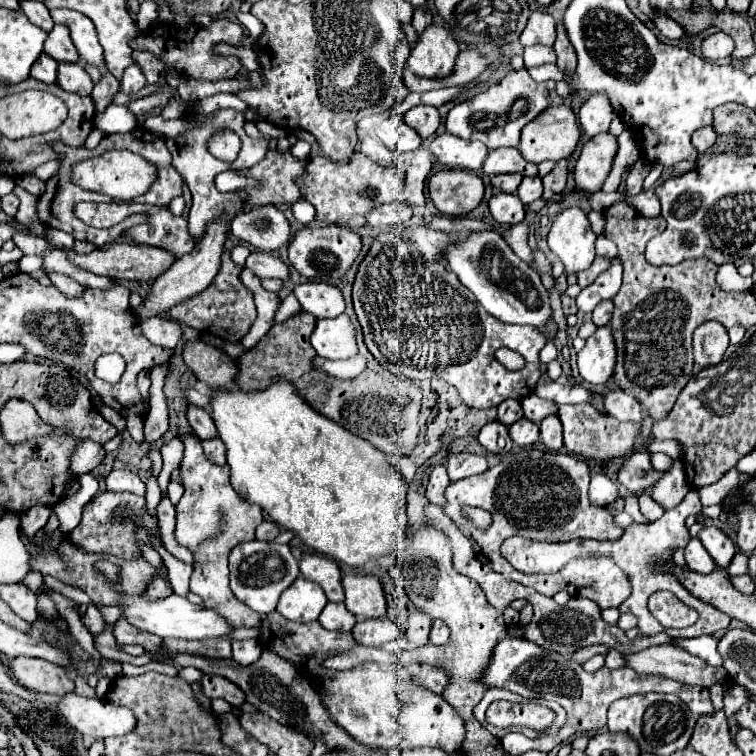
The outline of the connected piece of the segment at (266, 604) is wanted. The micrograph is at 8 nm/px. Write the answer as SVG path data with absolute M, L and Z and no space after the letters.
M248 541L236 545L230 553L230 589L238 601L248 605L252 611L268 615L276 611L278 597L284 589L288 589L298 577L298 561L292 557L288 545L280 545L274 541Z

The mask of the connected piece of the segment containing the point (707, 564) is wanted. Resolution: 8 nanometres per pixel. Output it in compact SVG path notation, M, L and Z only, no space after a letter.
M696 537L690 539L690 543L684 547L684 555L686 555L686 565L696 573L706 575L706 573L712 573L716 567L710 553L704 549L704 545Z

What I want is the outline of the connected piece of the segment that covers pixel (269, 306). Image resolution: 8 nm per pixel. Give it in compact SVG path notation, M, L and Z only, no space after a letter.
M246 267L242 269L240 279L254 294L254 302L257 309L257 317L254 325L250 327L250 331L240 341L244 345L244 349L252 349L272 329L274 315L276 315L276 309L280 305L280 299L277 293L266 291L262 287L260 279L254 273L248 273Z

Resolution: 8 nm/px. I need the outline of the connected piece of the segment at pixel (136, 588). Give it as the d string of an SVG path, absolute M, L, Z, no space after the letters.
M142 555L136 557L136 561L120 559L120 557L112 557L112 561L122 567L122 581L112 583L112 587L114 589L124 589L126 595L140 595L140 593L144 593L148 583L156 575L156 569Z

